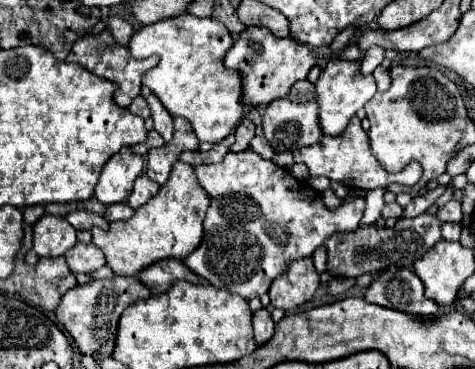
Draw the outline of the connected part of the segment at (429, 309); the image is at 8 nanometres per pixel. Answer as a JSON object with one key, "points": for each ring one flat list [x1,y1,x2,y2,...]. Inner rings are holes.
{"points":[[383,271,365,291,365,301,413,315,439,315,437,303,425,299,423,283,413,271]]}

